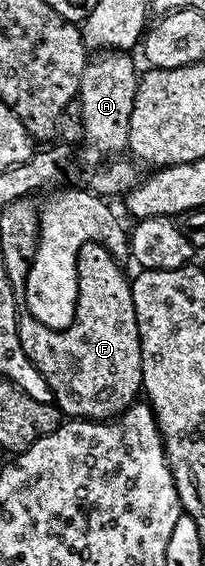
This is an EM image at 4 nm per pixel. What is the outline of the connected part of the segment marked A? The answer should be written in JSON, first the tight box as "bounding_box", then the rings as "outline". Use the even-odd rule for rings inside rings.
{"bounding_box":[79,51,141,155],"outline":[[[103,51],[88,60],[81,75],[79,95],[81,119],[83,120],[83,141],[91,144],[103,155],[119,155],[127,149],[129,119],[133,115],[133,99],[141,76],[135,70],[135,61],[127,51]]]}

